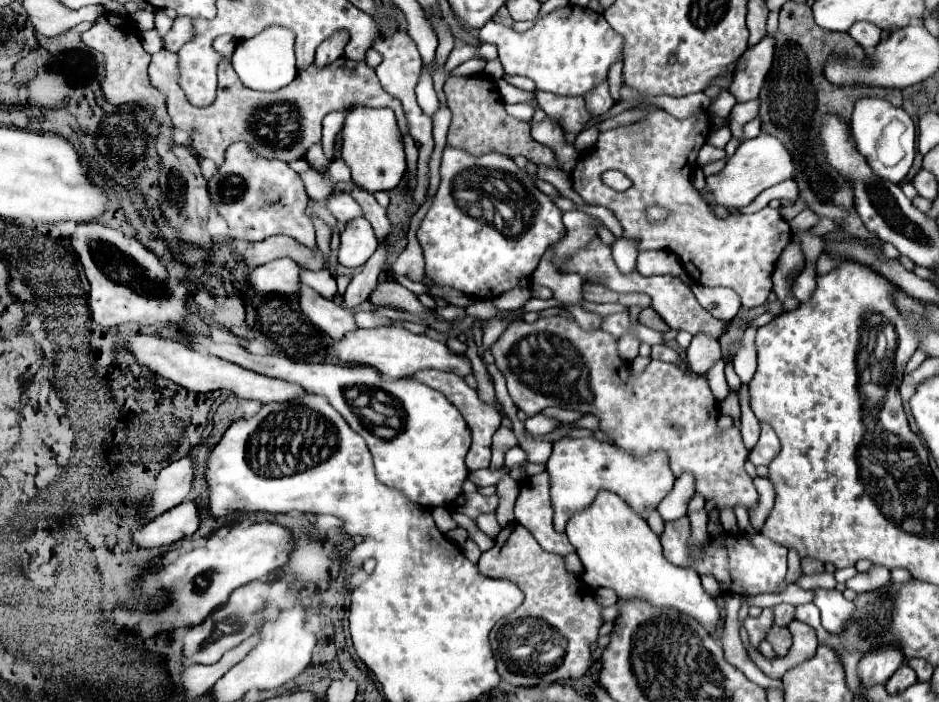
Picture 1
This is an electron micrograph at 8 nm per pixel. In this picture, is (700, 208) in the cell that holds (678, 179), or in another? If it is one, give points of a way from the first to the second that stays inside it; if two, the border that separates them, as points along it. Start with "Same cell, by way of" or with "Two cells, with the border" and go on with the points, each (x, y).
Same cell, by way of (684, 194)

